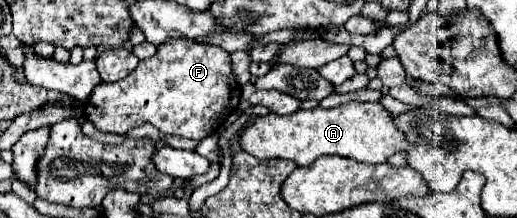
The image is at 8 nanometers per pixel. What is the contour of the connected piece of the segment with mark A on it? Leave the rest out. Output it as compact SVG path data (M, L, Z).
M347 103L333 109L299 109L291 115L267 113L243 129L239 135L239 145L245 153L259 159L289 159L301 167L311 165L321 155L339 155L363 163L385 163L393 153L409 147L409 143L403 139L403 133L391 123L391 113L387 113L379 103Z

